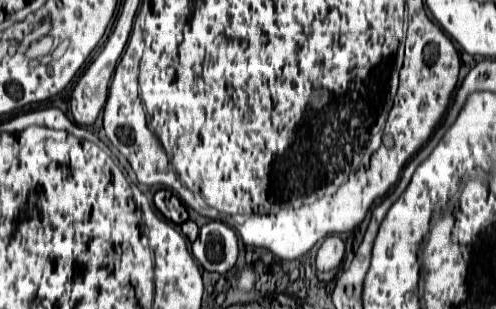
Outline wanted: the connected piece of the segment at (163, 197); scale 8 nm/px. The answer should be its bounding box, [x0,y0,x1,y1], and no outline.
[153,190,187,224]

